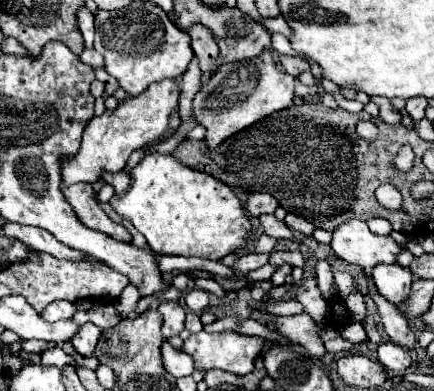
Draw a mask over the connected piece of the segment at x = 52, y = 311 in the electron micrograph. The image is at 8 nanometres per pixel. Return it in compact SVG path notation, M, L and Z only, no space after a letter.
M56 300L56 302L48 304L48 306L40 312L40 316L42 316L44 320L48 320L48 322L56 322L56 320L68 320L68 318L72 318L76 310L78 310L76 304L66 302L66 300Z

